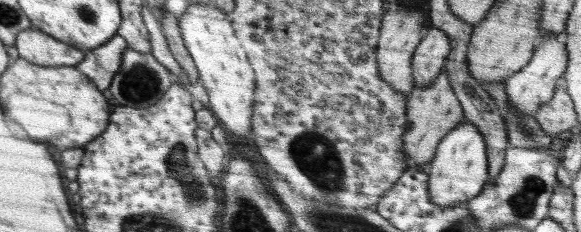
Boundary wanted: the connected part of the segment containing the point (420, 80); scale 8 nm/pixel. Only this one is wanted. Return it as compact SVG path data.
M433 26L425 31L412 57L411 71L415 88L435 82L450 51L451 42L445 31Z

